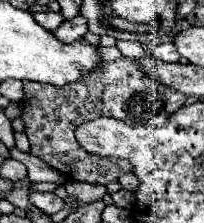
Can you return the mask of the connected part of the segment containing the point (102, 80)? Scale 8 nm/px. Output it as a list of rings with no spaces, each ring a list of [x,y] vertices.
[[[119,58],[115,62],[101,64],[93,72],[81,76],[81,80],[65,84],[65,88],[29,80],[25,80],[23,84],[25,84],[25,98],[21,102],[23,104],[21,118],[25,122],[27,138],[31,142],[31,154],[41,158],[55,170],[63,172],[67,178],[91,184],[115,182],[121,174],[131,172],[131,162],[121,158],[89,156],[89,152],[85,152],[75,140],[77,126],[99,116],[111,116],[127,122],[129,126],[139,126],[139,124],[161,126],[187,100],[183,92],[177,92],[167,86],[167,108],[165,108],[165,86],[157,78],[139,70],[135,62],[129,58]]]

